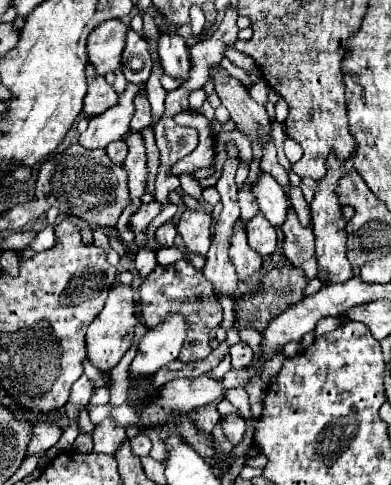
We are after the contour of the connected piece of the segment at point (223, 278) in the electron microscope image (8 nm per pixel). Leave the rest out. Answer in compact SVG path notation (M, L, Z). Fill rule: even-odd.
M226 141L224 143L224 151L226 151L226 161L222 165L222 175L216 183L216 191L220 193L222 197L222 213L214 225L214 237L212 237L212 247L210 251L206 253L206 267L204 267L204 277L208 281L212 281L214 285L214 297L218 301L222 301L222 297L234 297L236 293L236 287L238 287L238 275L236 275L236 269L228 257L228 249L230 249L230 237L232 237L232 231L234 231L234 225L238 223L238 217L240 217L240 207L238 207L238 189L236 189L236 183L234 183L234 175L236 175L236 169L240 165L240 157L238 157L238 147L232 143L232 141Z

